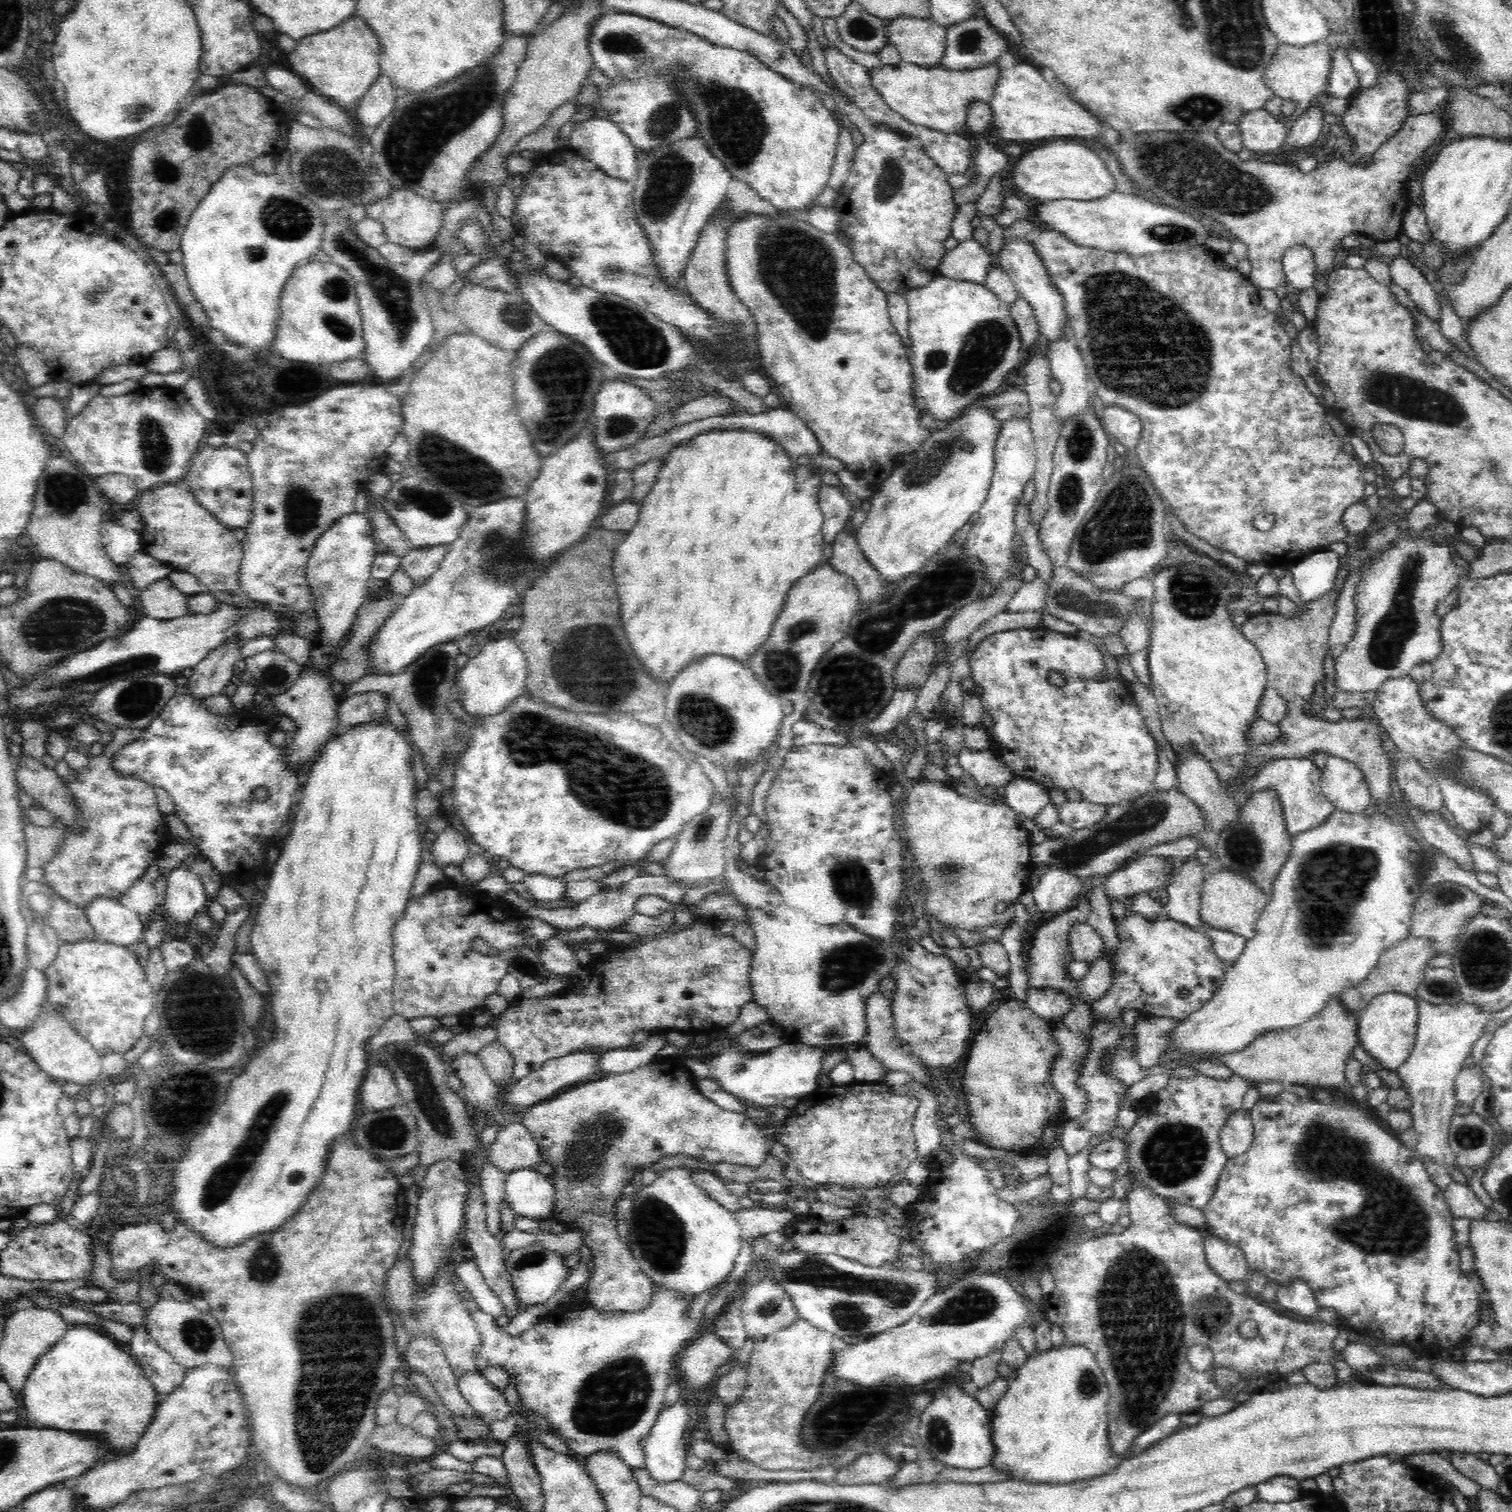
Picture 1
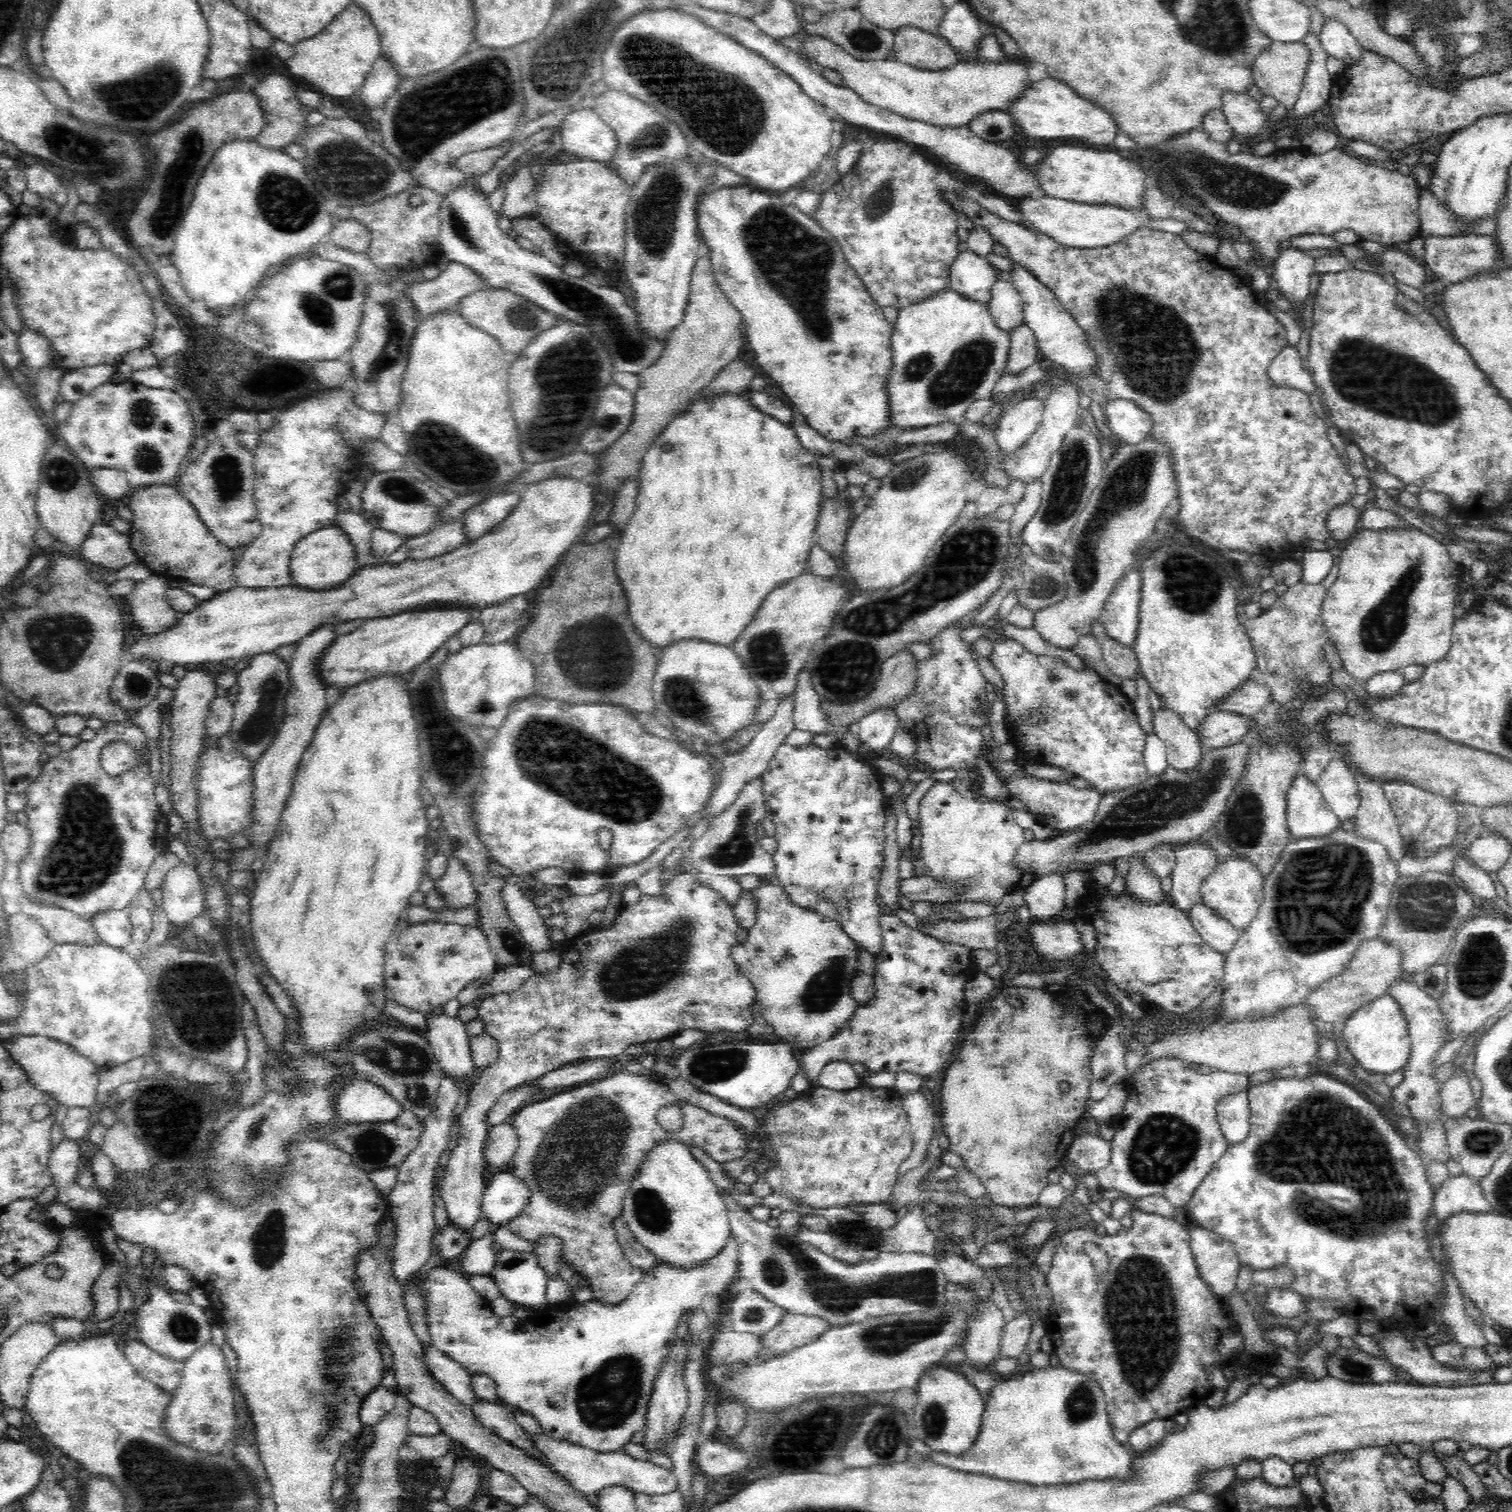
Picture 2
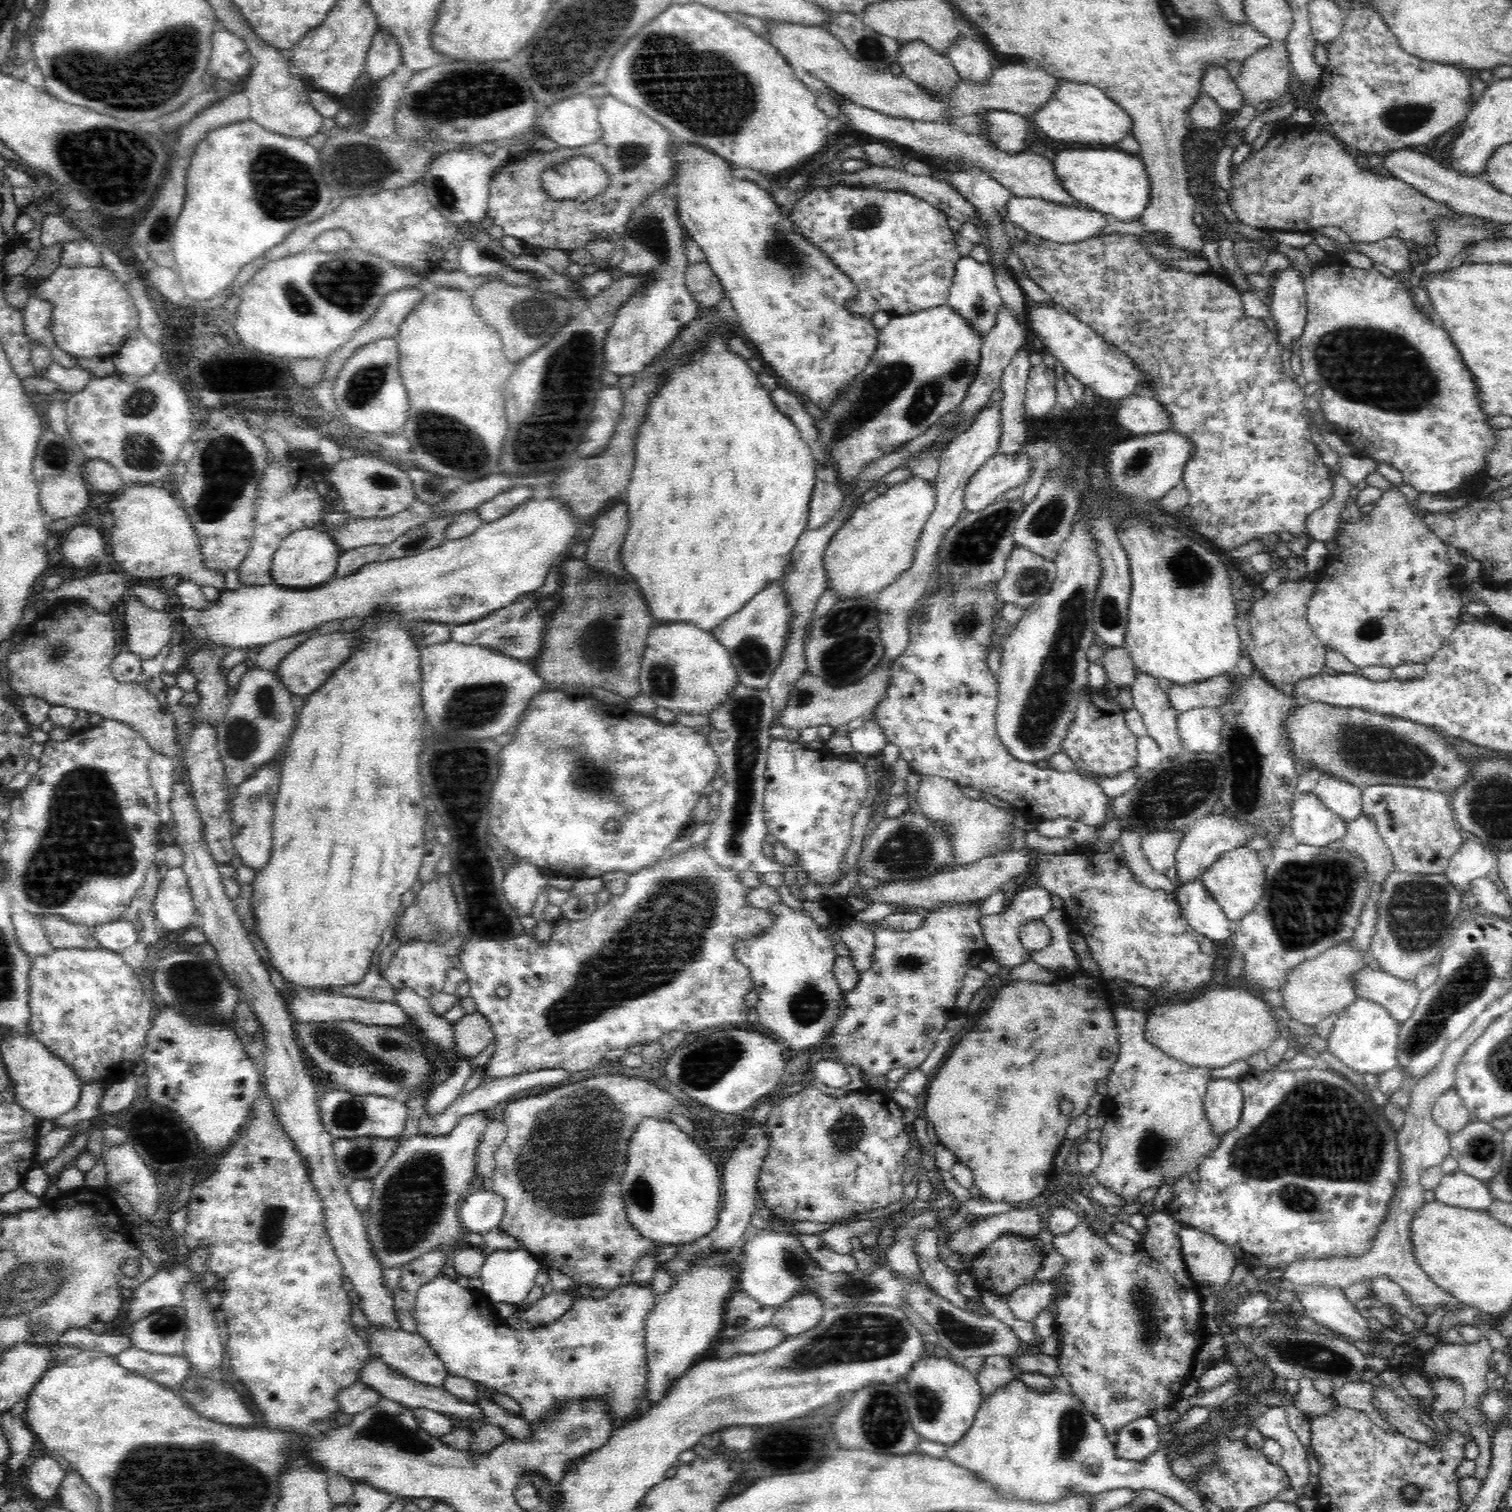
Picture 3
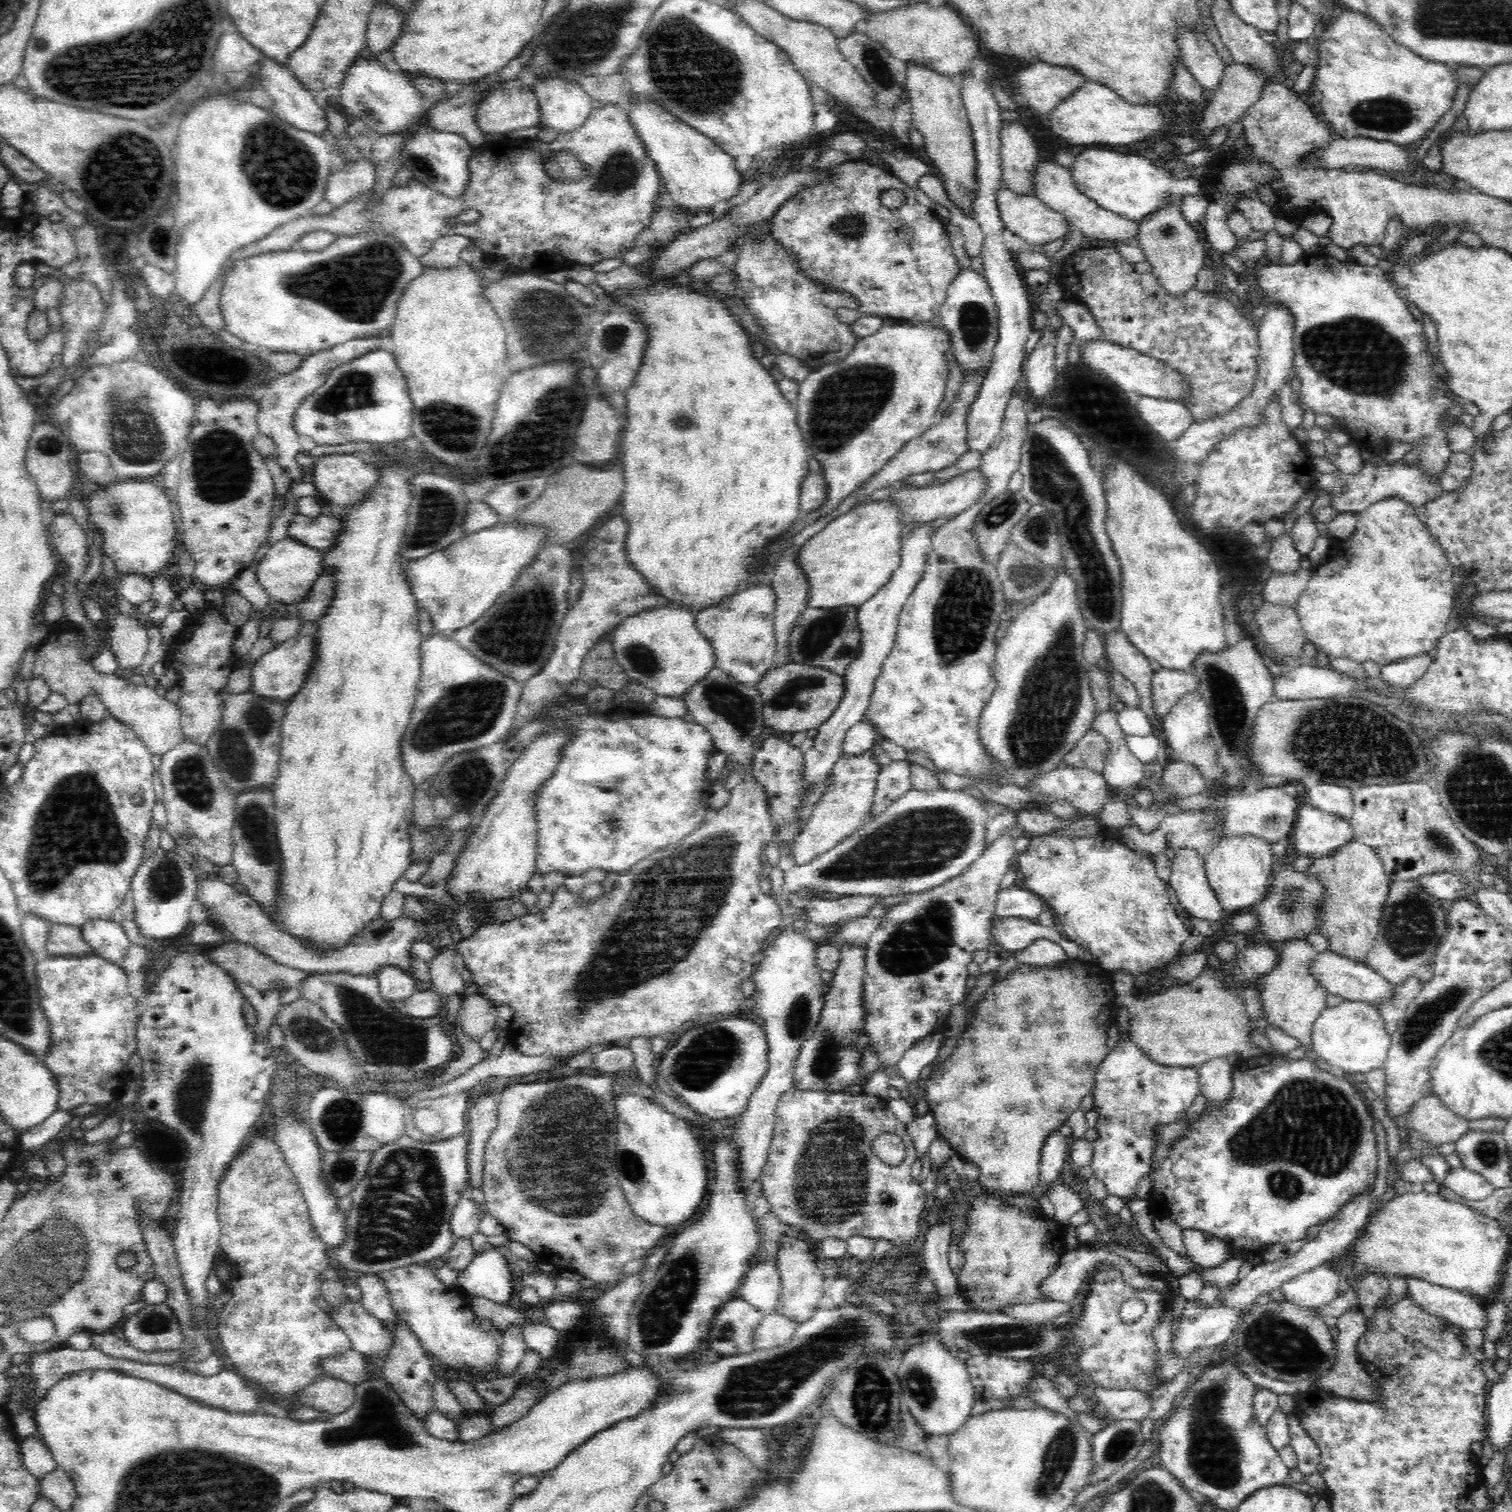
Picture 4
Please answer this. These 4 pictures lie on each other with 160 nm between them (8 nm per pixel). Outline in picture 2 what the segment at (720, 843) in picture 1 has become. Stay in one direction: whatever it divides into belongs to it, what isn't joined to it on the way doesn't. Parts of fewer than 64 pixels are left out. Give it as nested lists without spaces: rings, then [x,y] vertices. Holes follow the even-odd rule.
[[[786,694],[778,700],[778,708],[774,716],[756,733],[747,747],[742,748],[739,753],[728,754],[718,760],[717,775],[720,778],[719,784],[713,790],[707,807],[701,812],[702,818],[708,818],[708,822],[726,812],[732,802],[738,798],[740,790],[756,776],[761,776],[768,768],[772,757],[776,754],[778,747],[785,742],[786,737],[795,729],[793,721],[795,697],[794,694]],[[711,819],[711,820],[710,820]]]

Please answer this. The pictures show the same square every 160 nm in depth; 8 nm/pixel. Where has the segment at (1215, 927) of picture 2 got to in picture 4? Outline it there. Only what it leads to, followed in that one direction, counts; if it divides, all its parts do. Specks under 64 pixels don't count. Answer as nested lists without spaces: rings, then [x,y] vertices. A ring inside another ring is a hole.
[[[1180,848],[1174,853],[1169,883],[1180,905],[1191,917],[1206,920],[1213,926],[1222,919],[1223,907],[1207,880],[1204,857],[1191,848]]]

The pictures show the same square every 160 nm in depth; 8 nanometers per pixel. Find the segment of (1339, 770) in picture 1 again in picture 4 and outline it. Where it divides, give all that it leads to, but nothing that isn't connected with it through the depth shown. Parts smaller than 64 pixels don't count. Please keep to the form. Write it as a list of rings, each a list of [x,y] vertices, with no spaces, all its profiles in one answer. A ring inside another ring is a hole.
[[[1309,783],[1307,787],[1307,802],[1318,810],[1338,815],[1349,821],[1353,814],[1352,790],[1345,786],[1328,783]]]

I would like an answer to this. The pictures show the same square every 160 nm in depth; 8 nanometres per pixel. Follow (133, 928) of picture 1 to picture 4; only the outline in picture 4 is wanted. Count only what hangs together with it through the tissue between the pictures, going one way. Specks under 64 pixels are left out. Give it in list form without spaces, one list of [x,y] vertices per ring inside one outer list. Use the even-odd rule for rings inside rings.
[[[111,918],[94,920],[83,924],[81,932],[93,953],[118,966],[122,964],[131,942],[120,923]]]

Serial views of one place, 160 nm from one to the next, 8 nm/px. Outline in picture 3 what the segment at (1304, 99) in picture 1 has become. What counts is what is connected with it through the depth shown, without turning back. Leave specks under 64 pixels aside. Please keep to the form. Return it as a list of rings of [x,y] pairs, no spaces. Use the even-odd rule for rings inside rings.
[[[1272,41],[1268,46],[1249,56],[1242,62],[1240,76],[1236,76],[1234,81],[1240,89],[1240,94],[1244,97],[1244,105],[1257,105],[1264,100],[1278,100],[1284,96],[1290,82],[1291,62],[1288,56],[1286,41]]]

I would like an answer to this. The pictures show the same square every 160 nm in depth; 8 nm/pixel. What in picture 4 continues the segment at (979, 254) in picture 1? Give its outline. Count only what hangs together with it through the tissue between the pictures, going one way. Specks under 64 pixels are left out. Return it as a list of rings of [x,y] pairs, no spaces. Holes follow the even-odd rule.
[[[971,266],[961,268],[956,278],[950,283],[946,300],[944,300],[944,304],[940,308],[937,318],[944,325],[944,329],[948,329],[948,333],[950,333],[950,339],[952,339],[952,355],[954,355],[954,361],[962,368],[964,377],[968,369],[978,371],[978,373],[986,373],[986,370],[988,370],[993,361],[993,350],[999,338],[999,322],[998,305],[996,305],[994,295],[990,290],[985,276],[976,272]]]

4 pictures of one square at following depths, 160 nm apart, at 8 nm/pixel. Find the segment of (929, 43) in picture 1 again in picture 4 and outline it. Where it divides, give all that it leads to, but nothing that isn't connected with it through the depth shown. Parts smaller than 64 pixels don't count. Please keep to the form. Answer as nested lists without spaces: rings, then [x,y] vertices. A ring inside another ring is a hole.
[[[910,61],[907,64],[907,90],[913,116],[913,124],[923,136],[927,158],[932,160],[932,168],[944,181],[948,197],[956,208],[956,214],[970,215],[973,218],[972,201],[976,195],[977,180],[975,179],[976,155],[975,144],[970,121],[961,95],[961,85],[958,80],[940,75],[938,71]]]

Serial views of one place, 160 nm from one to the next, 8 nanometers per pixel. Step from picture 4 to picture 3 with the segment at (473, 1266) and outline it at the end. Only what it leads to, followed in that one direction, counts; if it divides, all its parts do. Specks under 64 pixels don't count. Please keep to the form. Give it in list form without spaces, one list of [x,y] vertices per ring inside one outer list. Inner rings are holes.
[[[524,1247],[518,1250],[505,1251],[497,1250],[492,1254],[486,1255],[484,1266],[480,1270],[480,1278],[483,1282],[482,1292],[491,1304],[496,1302],[507,1302],[508,1304],[520,1304],[522,1300],[526,1300],[528,1292],[534,1286],[536,1274],[543,1264],[536,1255],[526,1250]]]

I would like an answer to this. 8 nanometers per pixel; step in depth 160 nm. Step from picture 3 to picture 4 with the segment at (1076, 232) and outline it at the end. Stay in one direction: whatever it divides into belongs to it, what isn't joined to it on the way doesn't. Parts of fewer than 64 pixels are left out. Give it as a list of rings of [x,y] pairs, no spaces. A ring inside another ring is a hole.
[[[1005,187],[996,195],[996,205],[998,205],[1000,217],[1004,221],[1004,227],[1016,236],[1024,238],[1028,244],[1041,246],[1048,242],[1054,242],[1054,240],[1060,240],[1062,236],[1068,234],[1069,220],[1034,195],[1017,194]]]

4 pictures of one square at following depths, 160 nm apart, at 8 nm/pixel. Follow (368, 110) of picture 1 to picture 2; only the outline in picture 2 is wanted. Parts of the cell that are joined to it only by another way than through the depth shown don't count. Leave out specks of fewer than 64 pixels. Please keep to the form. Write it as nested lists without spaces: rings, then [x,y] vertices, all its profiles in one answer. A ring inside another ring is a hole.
[[[380,54],[368,72],[364,84],[362,84],[359,94],[364,98],[364,104],[370,108],[378,108],[396,92],[400,82],[404,78],[397,73],[395,66]]]

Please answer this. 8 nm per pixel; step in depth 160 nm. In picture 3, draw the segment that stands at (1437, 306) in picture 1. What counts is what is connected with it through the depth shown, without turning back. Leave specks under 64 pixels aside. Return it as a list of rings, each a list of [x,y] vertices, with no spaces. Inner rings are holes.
[[[1388,236],[1388,238],[1383,238],[1378,242],[1365,243],[1361,245],[1356,241],[1351,241],[1348,242],[1348,244],[1344,244],[1344,246],[1346,246],[1346,250],[1355,250],[1361,252],[1362,254],[1368,256],[1373,262],[1388,266],[1388,268],[1390,268],[1390,270],[1393,270],[1395,273],[1401,273],[1404,272],[1404,270],[1408,270],[1412,267],[1410,263],[1410,251],[1406,249],[1406,245],[1404,244],[1404,240],[1402,240],[1401,238]]]

